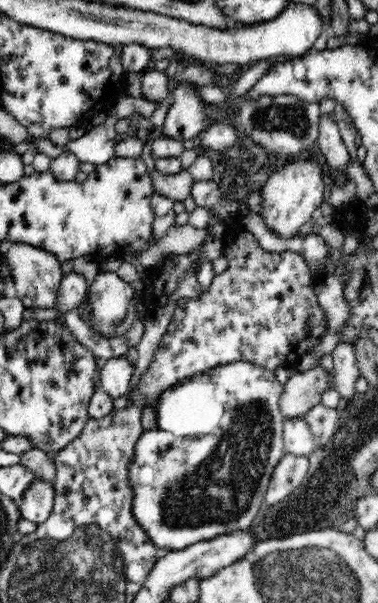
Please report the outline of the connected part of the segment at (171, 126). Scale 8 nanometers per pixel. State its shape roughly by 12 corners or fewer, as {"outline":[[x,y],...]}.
{"outline":[[191,84],[172,96],[161,137],[184,142],[204,129],[204,102]]}

